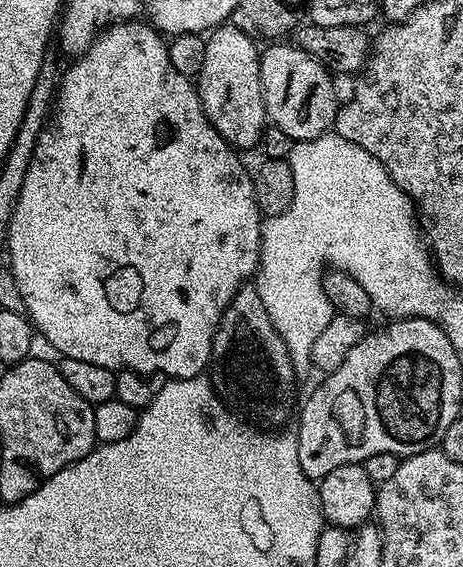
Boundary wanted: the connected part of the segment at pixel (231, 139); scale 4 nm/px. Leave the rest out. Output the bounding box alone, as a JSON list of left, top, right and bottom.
[195,25,267,148]

